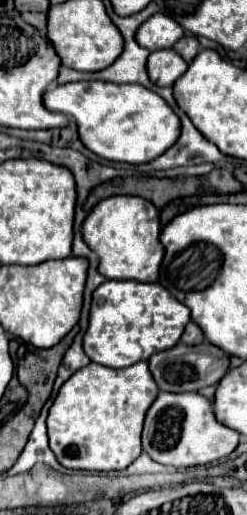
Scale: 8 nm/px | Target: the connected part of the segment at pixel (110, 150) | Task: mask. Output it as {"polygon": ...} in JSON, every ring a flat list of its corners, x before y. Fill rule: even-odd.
{"polygon":[[72,82,52,86,44,94,44,106,68,114,78,124,82,144,94,154,128,164,144,164,164,154,180,136,180,118,156,92,140,84]]}

